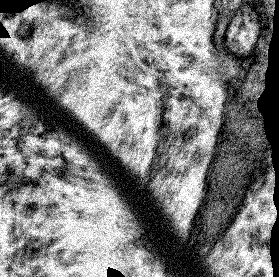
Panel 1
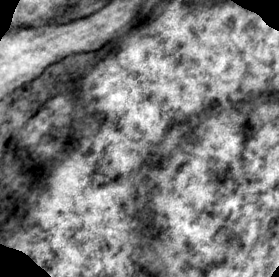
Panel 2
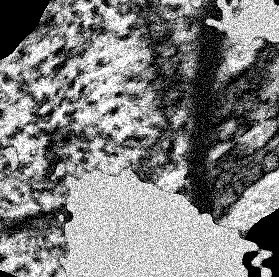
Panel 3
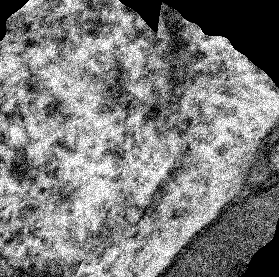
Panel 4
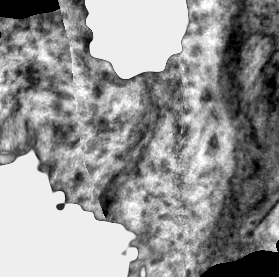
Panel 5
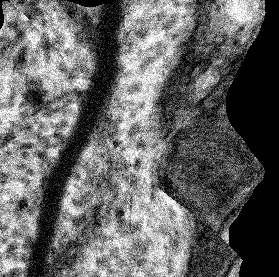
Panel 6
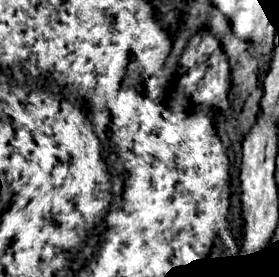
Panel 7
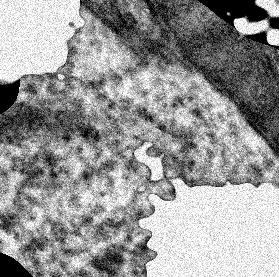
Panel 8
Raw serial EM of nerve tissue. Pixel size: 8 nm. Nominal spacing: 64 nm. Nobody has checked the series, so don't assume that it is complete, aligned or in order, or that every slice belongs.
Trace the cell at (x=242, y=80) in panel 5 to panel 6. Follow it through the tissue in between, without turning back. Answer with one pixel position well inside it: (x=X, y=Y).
(x=204, y=80)

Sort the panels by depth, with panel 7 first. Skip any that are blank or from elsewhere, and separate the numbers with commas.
7, 2, 3, 5, 6, 8, 4, 1

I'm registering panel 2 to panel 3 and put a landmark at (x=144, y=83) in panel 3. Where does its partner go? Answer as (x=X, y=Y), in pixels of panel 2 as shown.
(x=150, y=225)

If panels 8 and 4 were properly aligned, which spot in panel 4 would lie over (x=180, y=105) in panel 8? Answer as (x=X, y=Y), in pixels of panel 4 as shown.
(x=182, y=201)

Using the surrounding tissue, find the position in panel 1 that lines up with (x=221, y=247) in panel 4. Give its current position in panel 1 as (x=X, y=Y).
(x=243, y=141)

